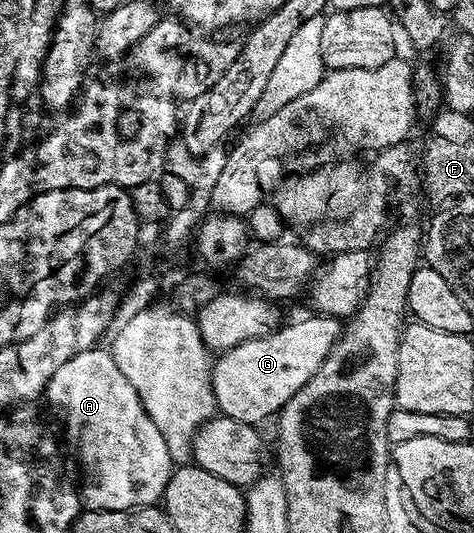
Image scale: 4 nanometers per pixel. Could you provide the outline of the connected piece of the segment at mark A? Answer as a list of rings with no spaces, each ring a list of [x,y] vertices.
[[[96,346],[69,358],[65,366],[59,367],[57,374],[47,383],[45,400],[56,404],[63,411],[67,423],[67,436],[75,443],[79,464],[83,467],[81,480],[81,500],[88,509],[129,510],[149,508],[158,505],[167,489],[173,471],[173,461],[161,430],[149,418],[129,379],[121,374],[106,347]]]

